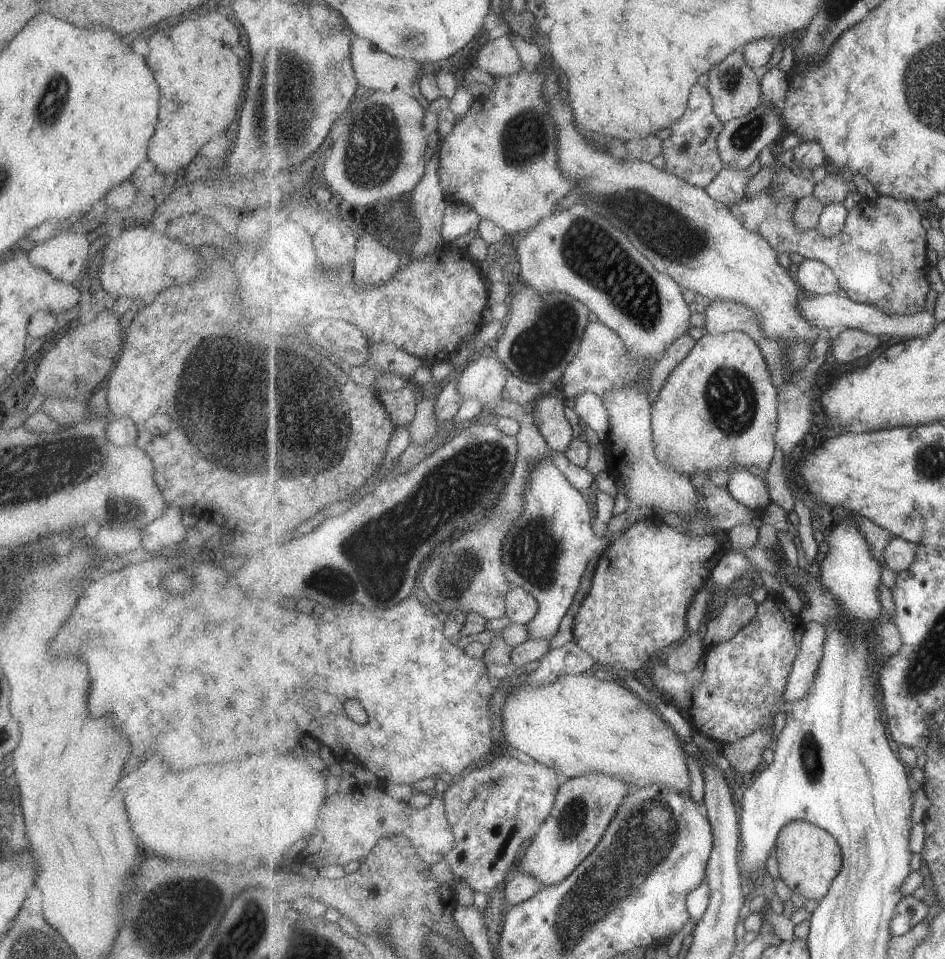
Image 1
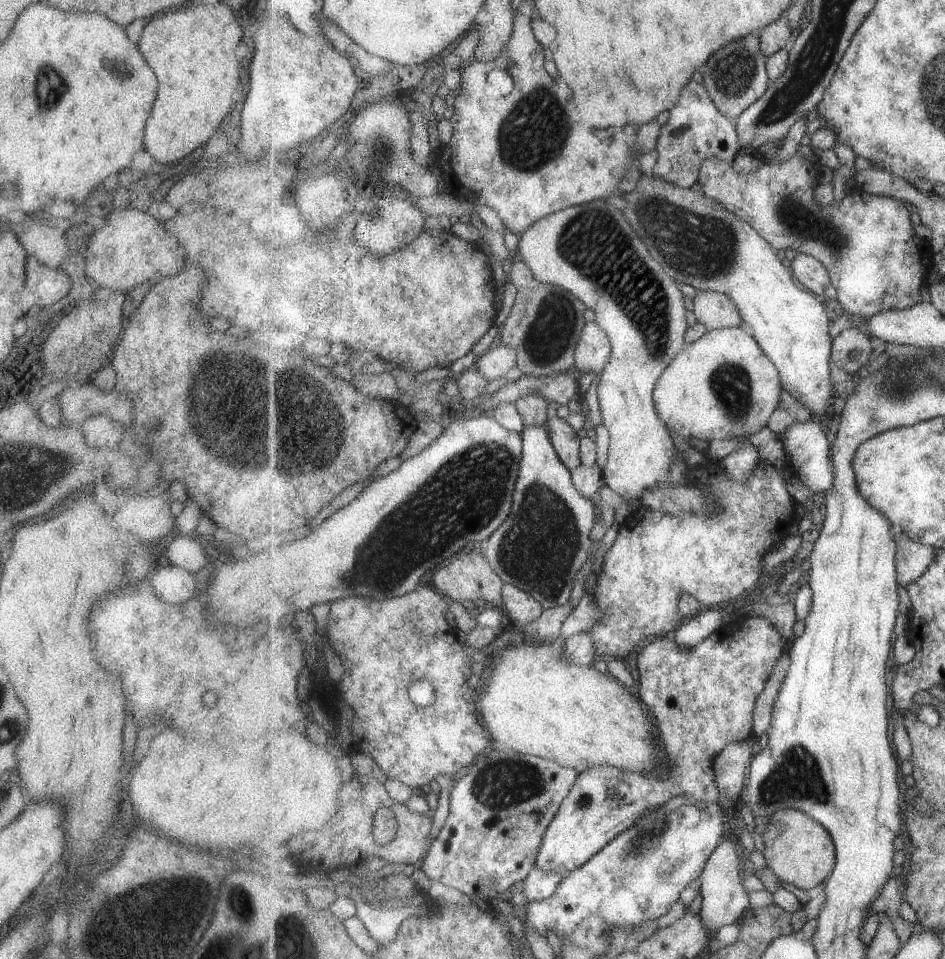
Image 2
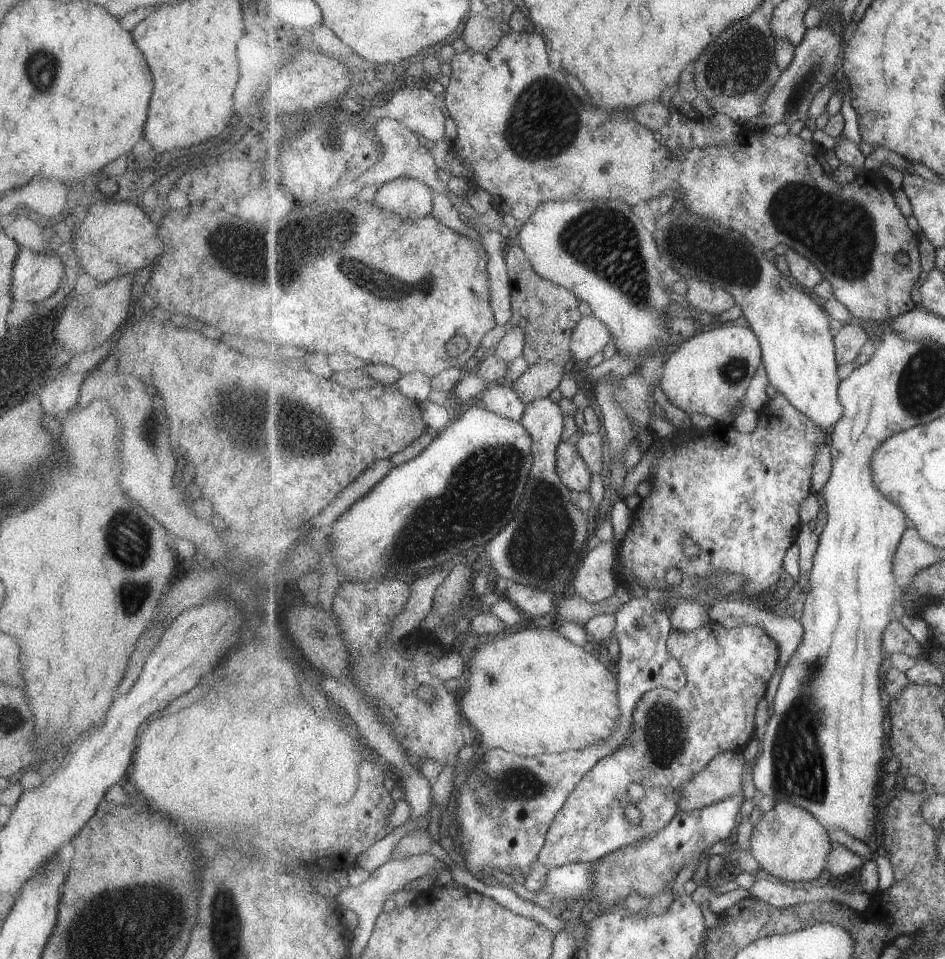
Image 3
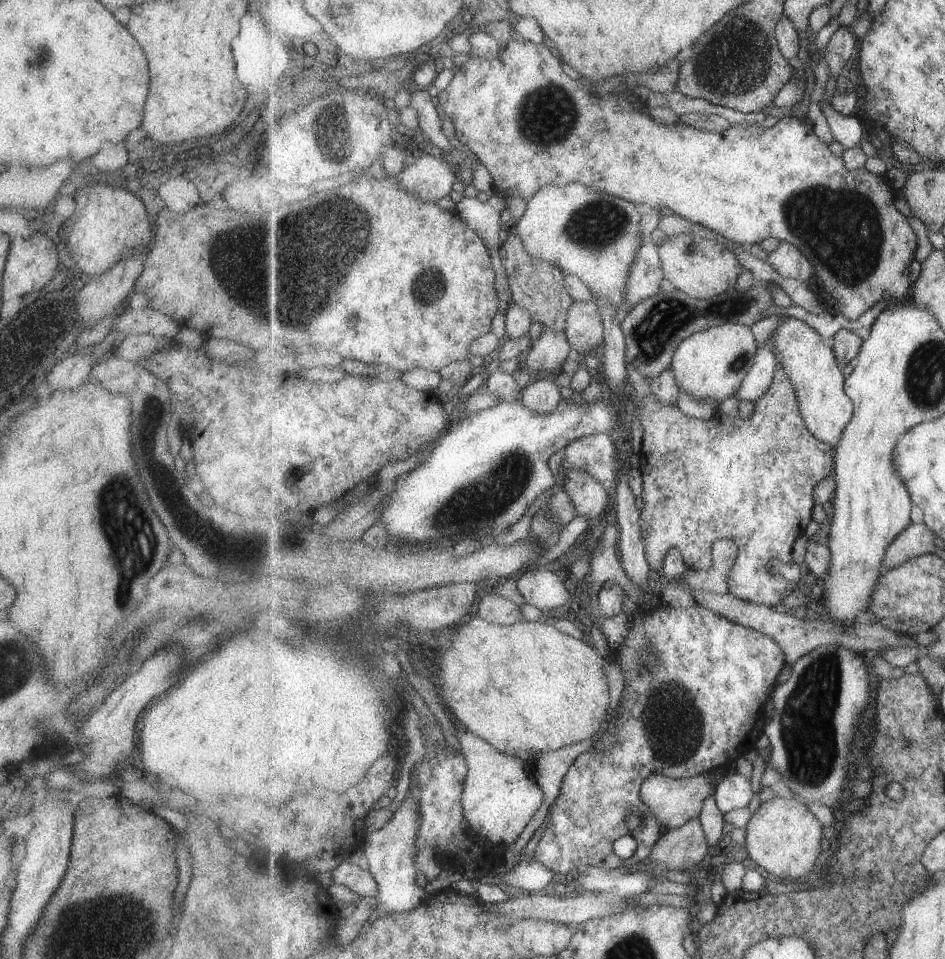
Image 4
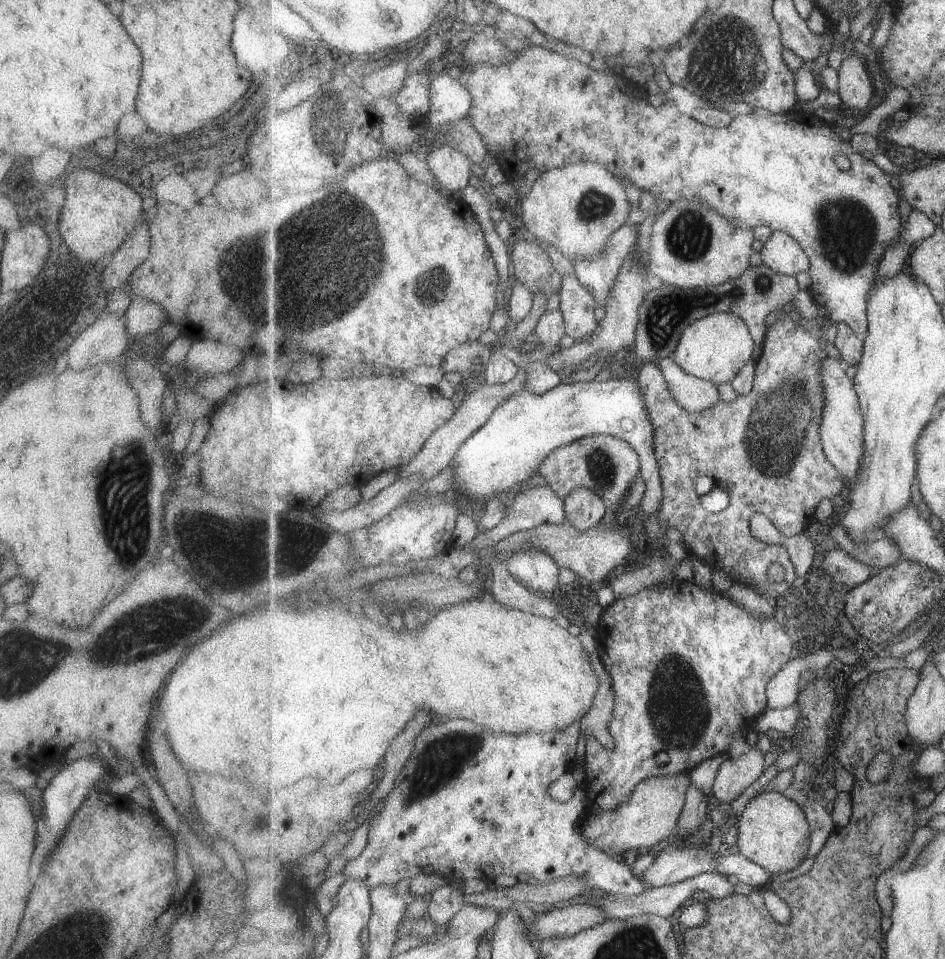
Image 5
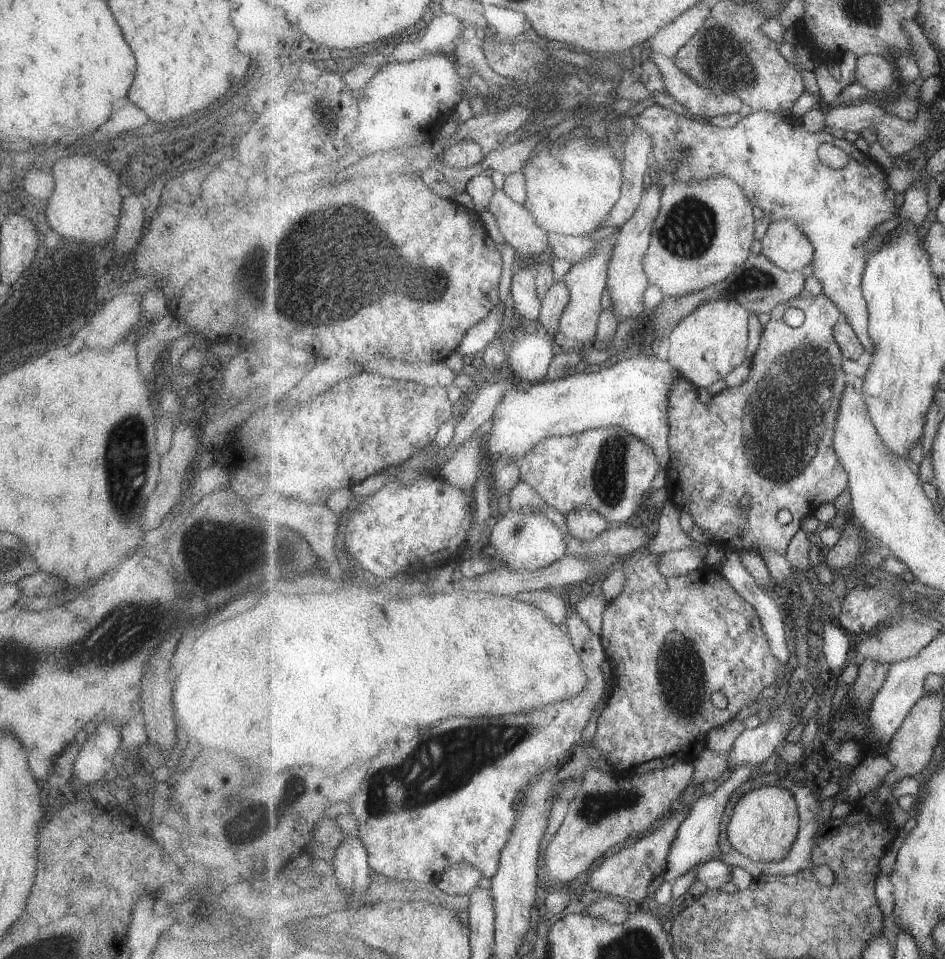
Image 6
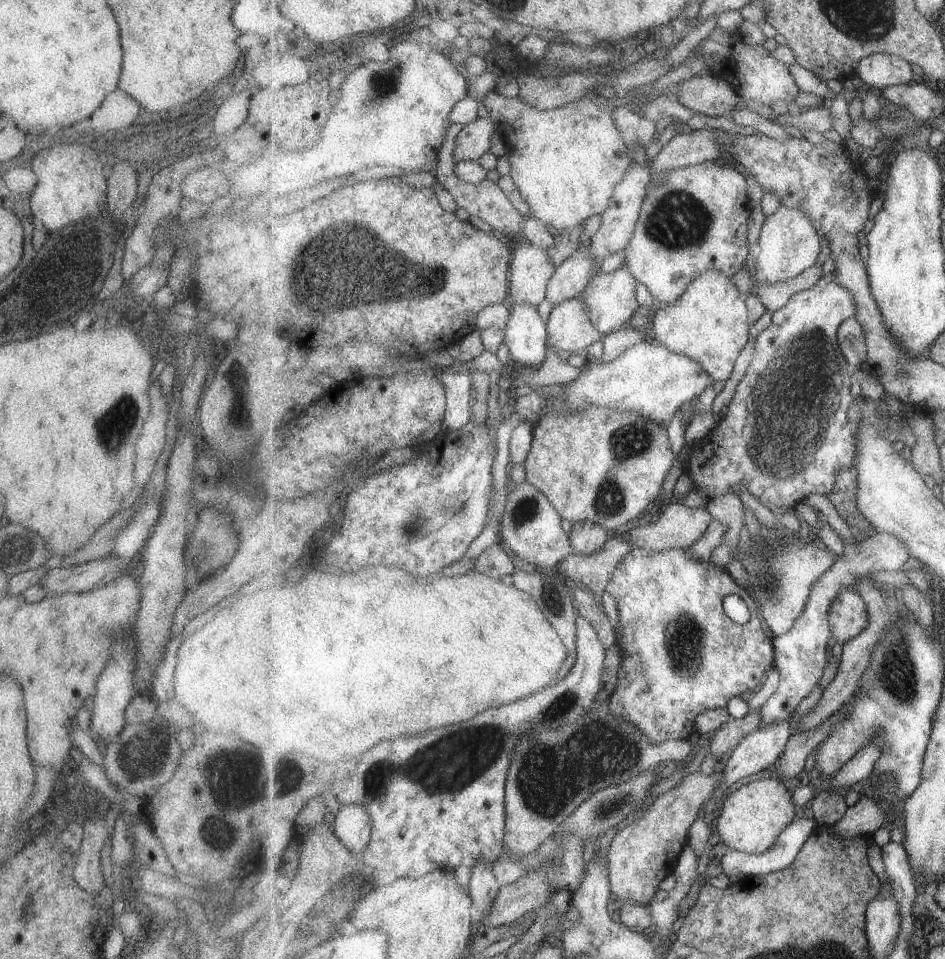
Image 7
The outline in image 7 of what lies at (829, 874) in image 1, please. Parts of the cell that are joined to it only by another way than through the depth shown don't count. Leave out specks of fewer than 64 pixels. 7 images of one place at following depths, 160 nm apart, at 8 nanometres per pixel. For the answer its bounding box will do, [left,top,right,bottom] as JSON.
[717,779,797,855]

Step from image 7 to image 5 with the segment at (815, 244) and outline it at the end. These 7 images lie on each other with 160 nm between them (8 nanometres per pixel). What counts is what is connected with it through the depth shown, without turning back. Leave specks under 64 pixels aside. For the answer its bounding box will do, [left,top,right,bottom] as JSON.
[761,231,810,276]

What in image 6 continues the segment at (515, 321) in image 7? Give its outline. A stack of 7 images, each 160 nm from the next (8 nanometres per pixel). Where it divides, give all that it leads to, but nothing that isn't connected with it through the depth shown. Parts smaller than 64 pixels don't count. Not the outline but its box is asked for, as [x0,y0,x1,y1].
[507,324,556,383]

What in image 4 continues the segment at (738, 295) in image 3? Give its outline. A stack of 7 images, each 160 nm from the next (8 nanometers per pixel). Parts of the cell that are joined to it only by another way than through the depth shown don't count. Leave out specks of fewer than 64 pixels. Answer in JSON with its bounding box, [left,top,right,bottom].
[774,317,855,448]

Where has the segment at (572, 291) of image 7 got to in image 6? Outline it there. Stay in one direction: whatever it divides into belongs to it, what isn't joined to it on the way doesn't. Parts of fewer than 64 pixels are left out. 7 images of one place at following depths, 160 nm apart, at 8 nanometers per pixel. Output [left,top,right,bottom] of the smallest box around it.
[538,278,570,338]

